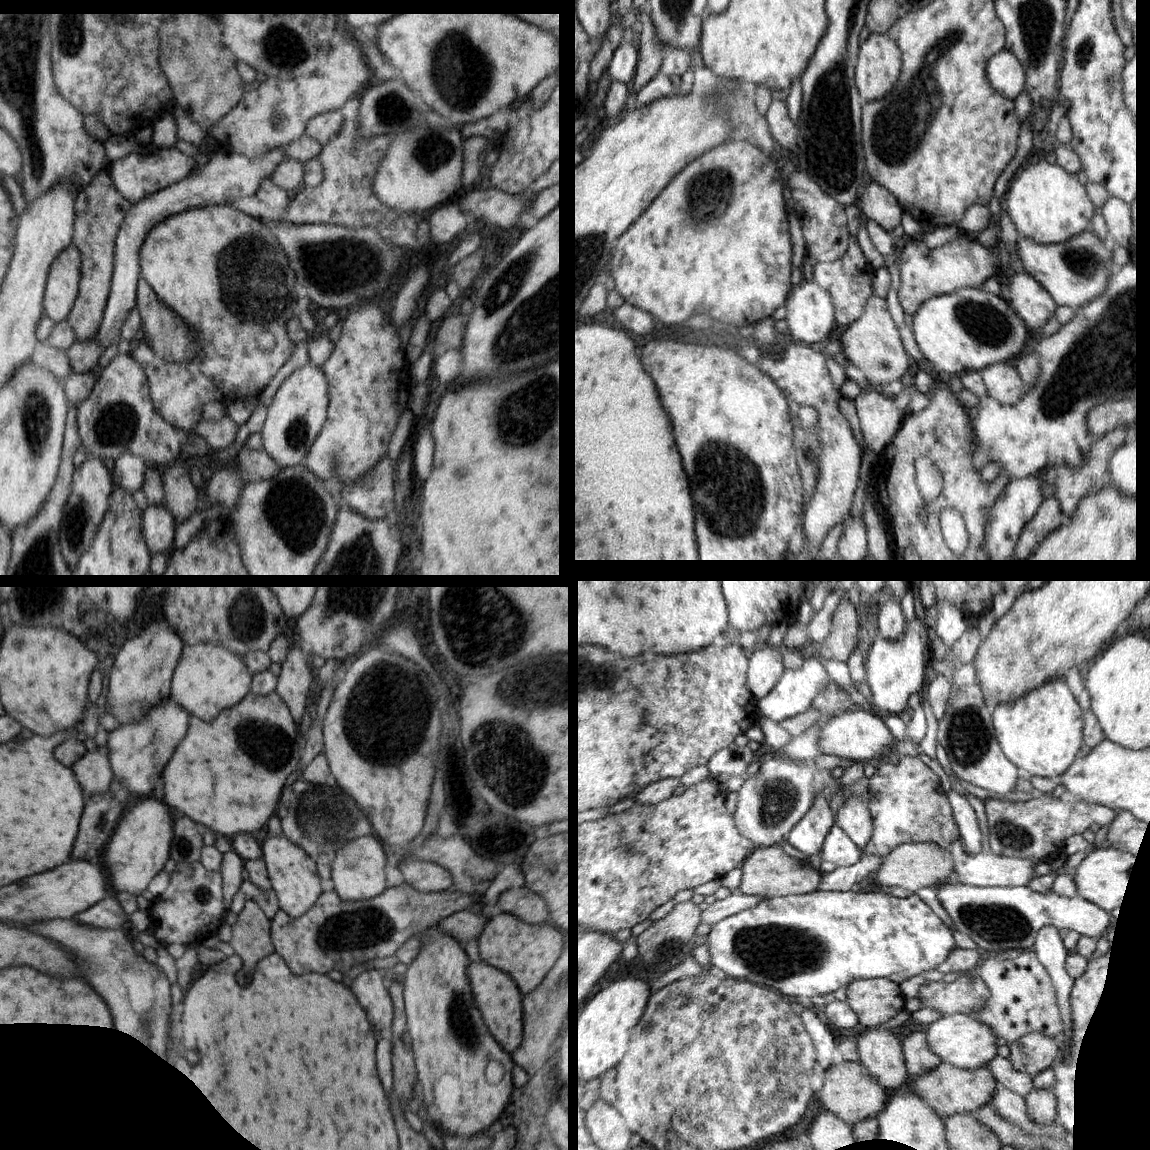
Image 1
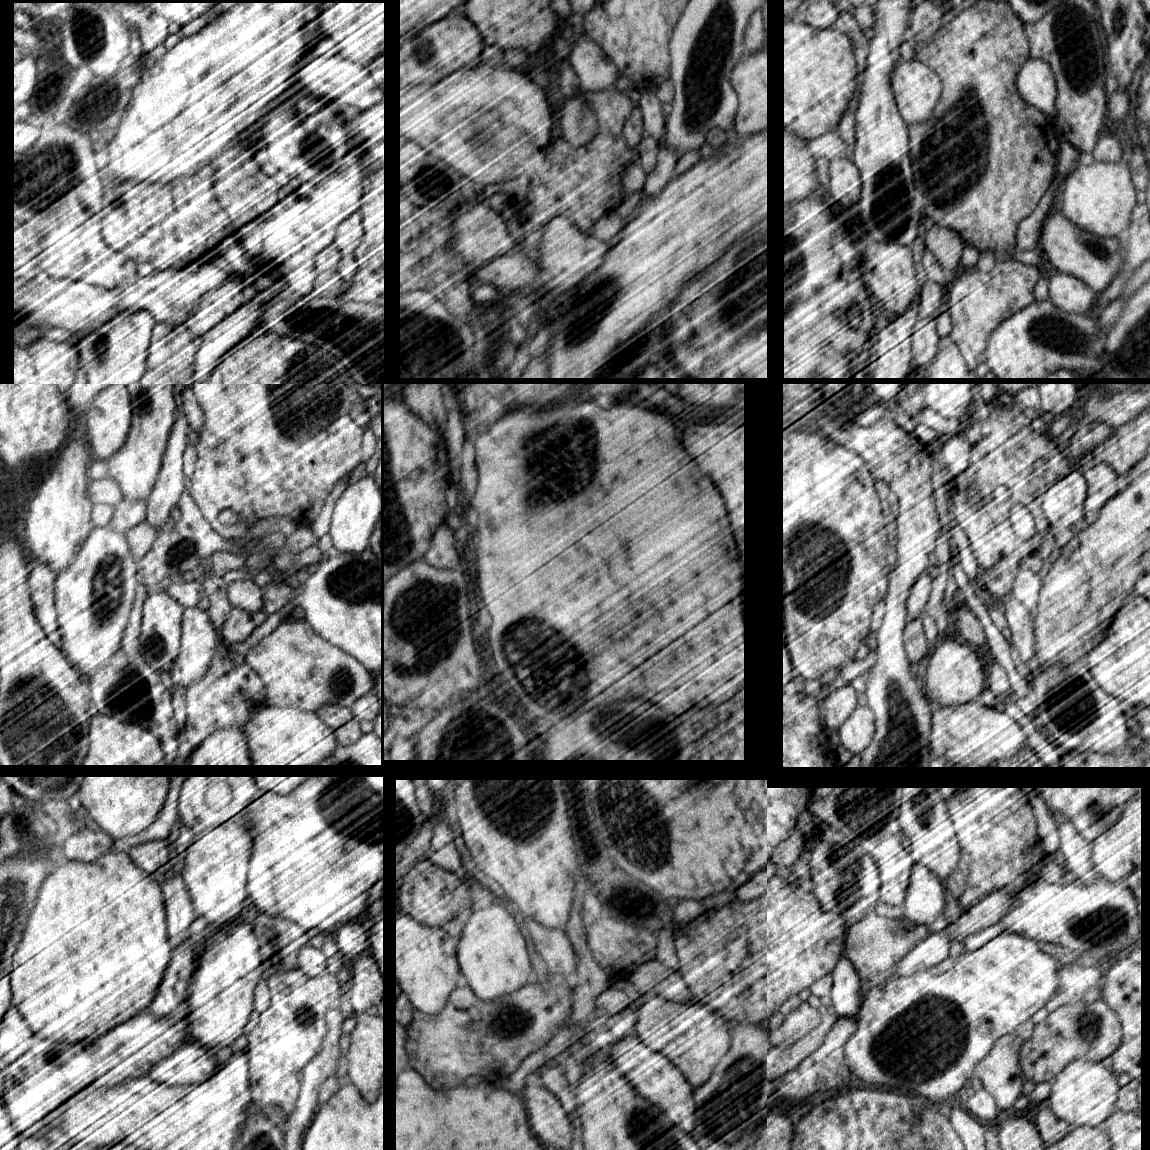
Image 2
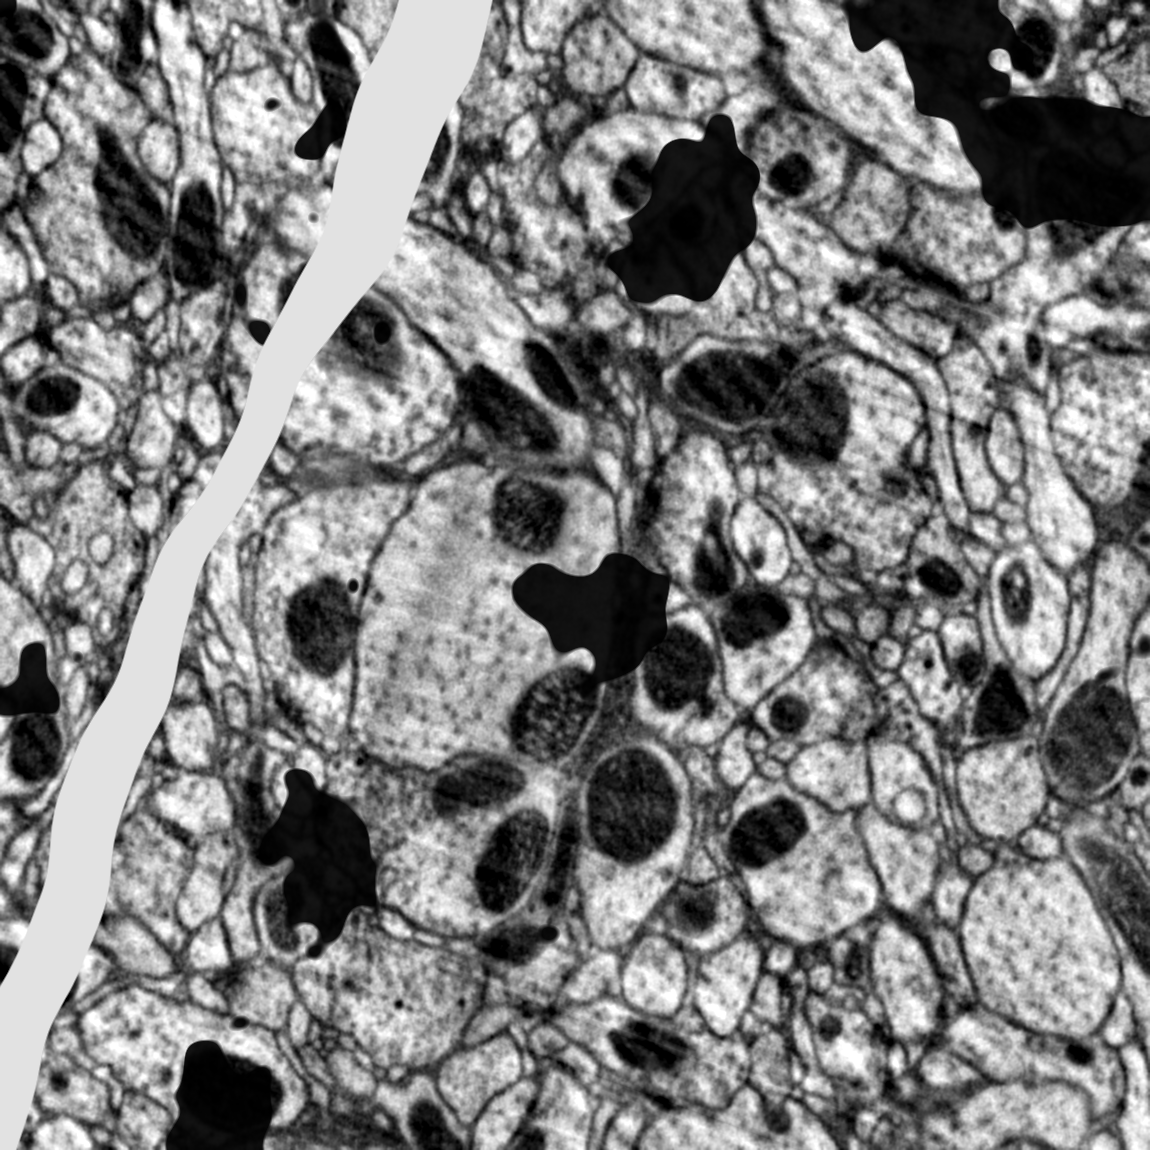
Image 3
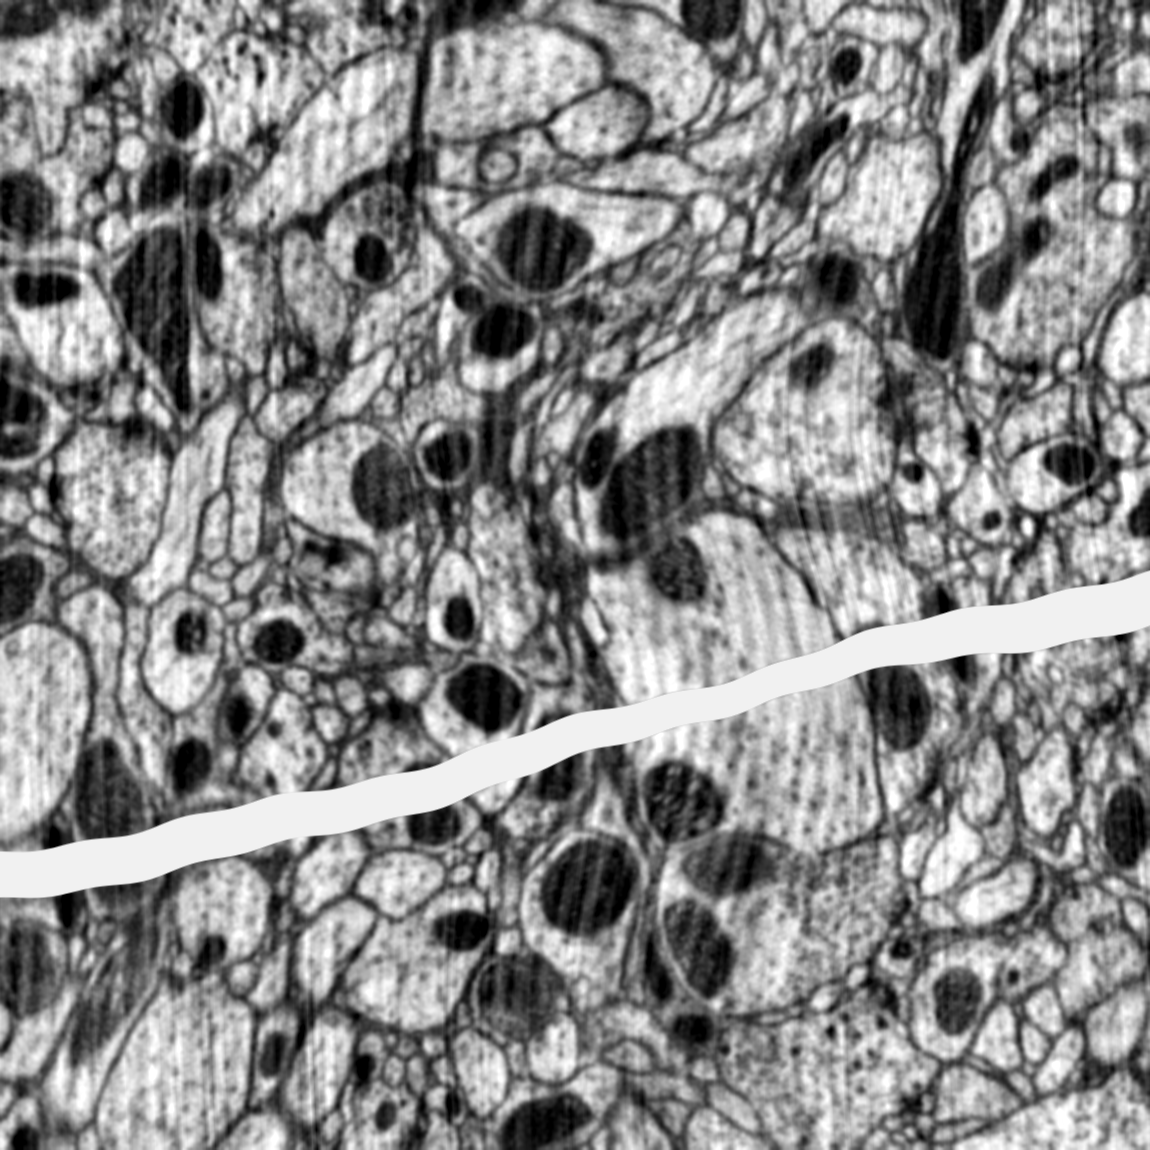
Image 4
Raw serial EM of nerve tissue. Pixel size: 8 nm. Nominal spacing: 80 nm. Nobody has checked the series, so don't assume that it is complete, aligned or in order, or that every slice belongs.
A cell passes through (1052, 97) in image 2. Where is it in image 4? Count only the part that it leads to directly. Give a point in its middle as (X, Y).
(1116, 199)

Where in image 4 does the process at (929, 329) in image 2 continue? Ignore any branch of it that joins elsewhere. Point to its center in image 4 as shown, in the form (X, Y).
(947, 449)

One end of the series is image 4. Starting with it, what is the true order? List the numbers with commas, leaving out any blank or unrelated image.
4, 1, 3, 2

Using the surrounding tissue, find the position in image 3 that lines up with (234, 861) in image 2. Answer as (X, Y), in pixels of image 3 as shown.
(894, 873)

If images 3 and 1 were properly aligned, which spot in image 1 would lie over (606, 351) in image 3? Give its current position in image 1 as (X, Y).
(472, 244)

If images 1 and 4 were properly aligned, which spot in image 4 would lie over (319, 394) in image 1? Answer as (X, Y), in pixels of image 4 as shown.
(470, 584)

